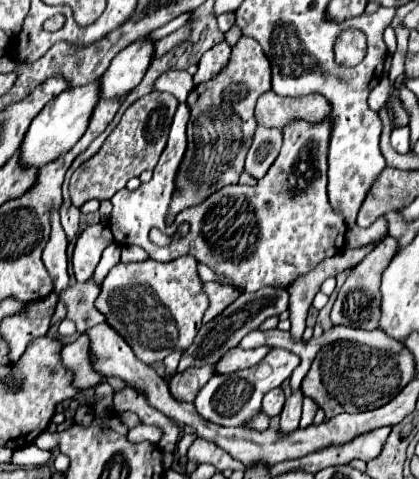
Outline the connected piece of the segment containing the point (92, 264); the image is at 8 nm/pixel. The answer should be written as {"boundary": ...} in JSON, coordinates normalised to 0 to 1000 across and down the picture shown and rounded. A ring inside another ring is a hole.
{"boundary":[[[255,466],[212,470],[189,486],[179,524],[174,524],[174,545],[169,545],[179,582],[189,591],[203,591],[222,574],[222,566],[241,541],[241,528],[265,507],[270,507],[270,491],[265,491],[265,478],[255,474]]]}

